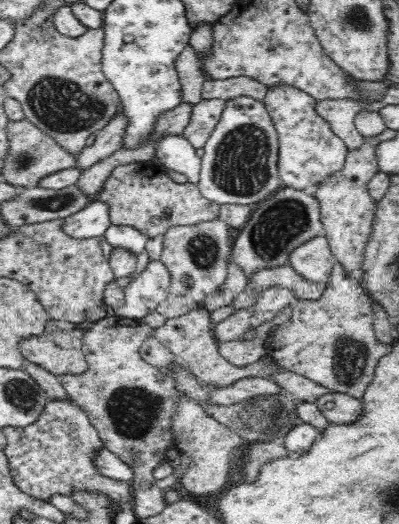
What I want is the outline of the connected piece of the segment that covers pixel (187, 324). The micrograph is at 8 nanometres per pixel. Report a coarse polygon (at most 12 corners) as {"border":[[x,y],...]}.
{"border":[[202,307],[167,318],[153,336],[198,379],[221,387],[269,379],[277,362],[235,367],[218,354]]}

